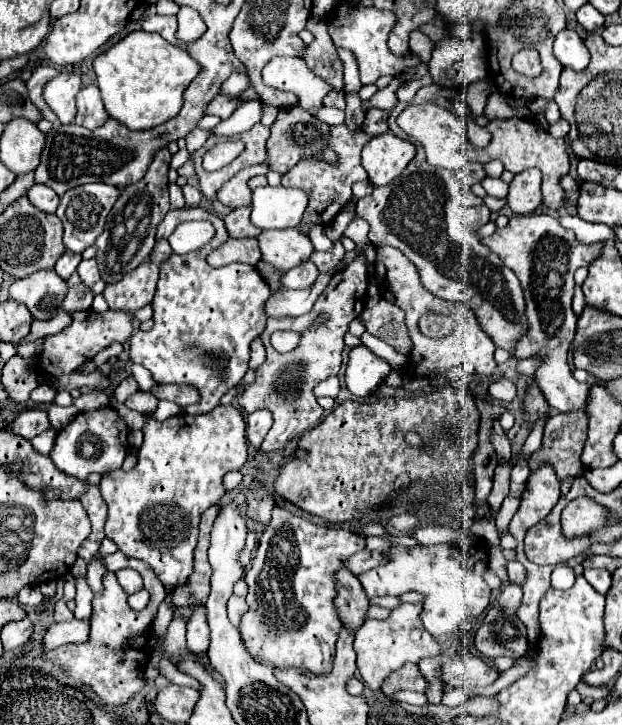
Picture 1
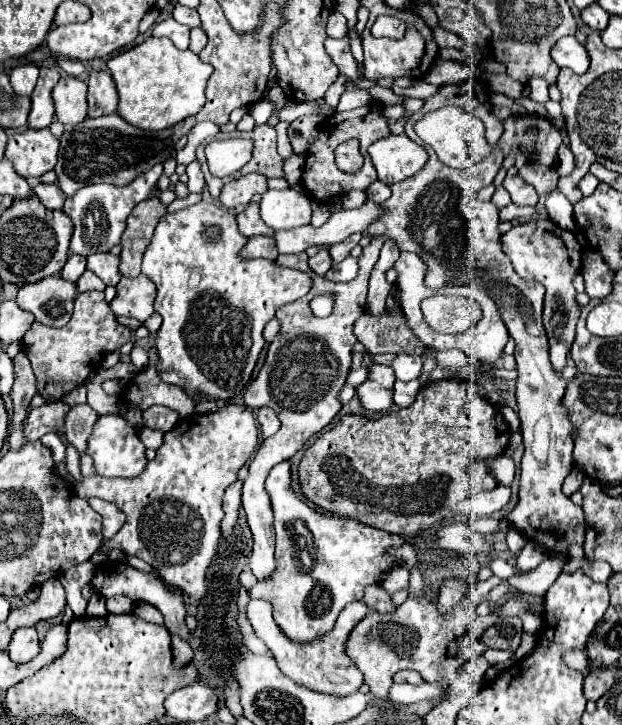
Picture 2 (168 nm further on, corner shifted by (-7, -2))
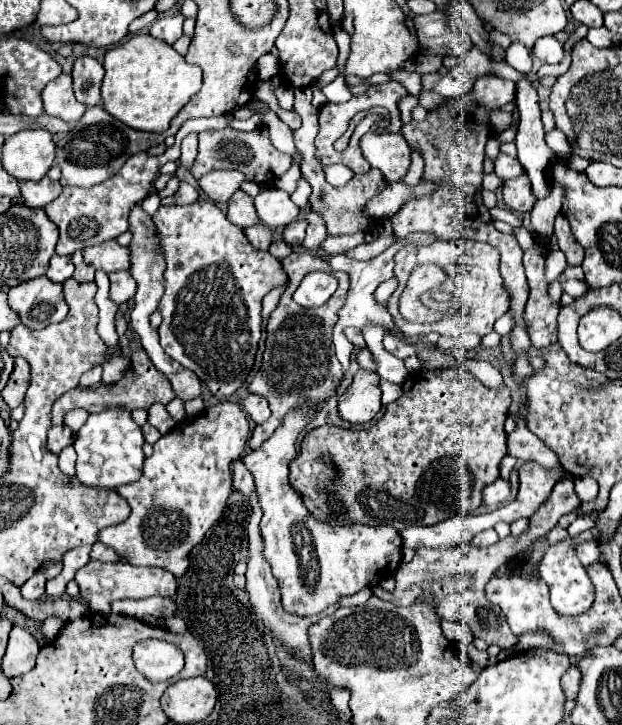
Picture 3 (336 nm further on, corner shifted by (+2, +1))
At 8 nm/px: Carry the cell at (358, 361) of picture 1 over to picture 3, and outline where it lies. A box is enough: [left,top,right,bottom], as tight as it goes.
[338,373,380,425]

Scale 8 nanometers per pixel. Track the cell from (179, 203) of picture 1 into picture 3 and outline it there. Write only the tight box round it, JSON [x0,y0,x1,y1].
[162,183,198,205]

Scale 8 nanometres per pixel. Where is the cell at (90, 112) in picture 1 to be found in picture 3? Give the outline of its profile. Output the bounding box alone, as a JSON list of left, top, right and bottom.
[72,55,104,107]

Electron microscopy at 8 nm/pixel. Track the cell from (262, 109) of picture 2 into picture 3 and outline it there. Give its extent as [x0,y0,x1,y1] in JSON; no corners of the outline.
[44,113,258,255]

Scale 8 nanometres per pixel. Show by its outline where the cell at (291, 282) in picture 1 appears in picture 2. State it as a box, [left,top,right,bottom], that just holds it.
[309,250,331,276]

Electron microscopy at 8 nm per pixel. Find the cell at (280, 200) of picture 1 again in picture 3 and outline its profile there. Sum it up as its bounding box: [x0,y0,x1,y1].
[254,187,300,229]

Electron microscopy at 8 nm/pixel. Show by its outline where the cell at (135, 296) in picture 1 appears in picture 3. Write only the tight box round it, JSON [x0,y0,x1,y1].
[108,271,136,303]

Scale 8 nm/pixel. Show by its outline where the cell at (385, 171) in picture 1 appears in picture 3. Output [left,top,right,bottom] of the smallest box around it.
[360,133,410,183]

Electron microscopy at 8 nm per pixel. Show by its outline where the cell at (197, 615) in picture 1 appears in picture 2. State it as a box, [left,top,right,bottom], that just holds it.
[75,404,259,602]

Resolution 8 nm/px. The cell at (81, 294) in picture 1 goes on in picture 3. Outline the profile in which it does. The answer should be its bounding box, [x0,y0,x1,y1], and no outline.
[72,251,94,283]

